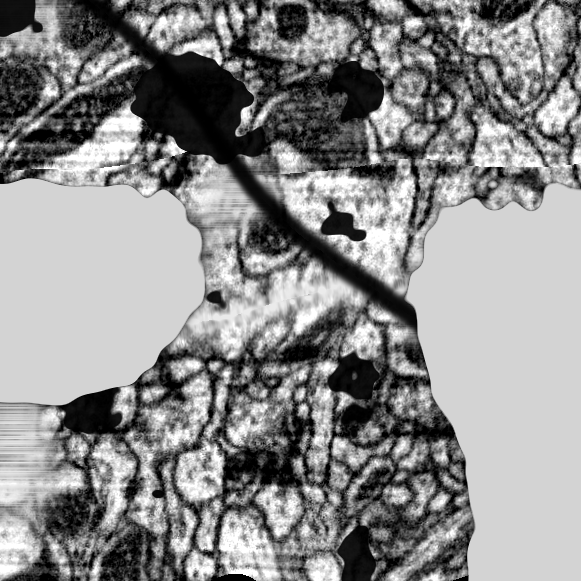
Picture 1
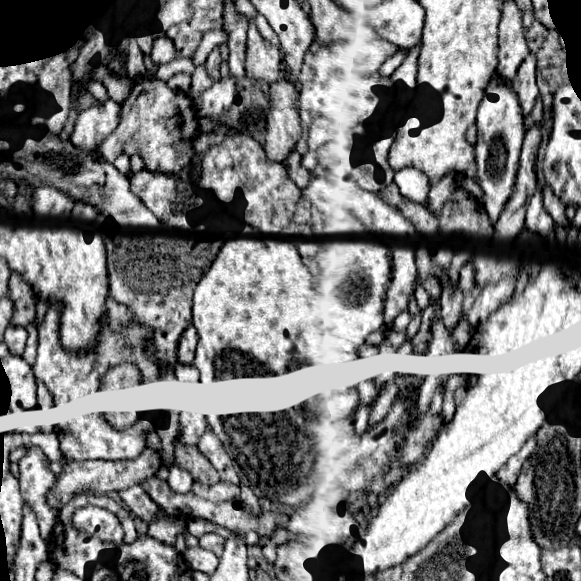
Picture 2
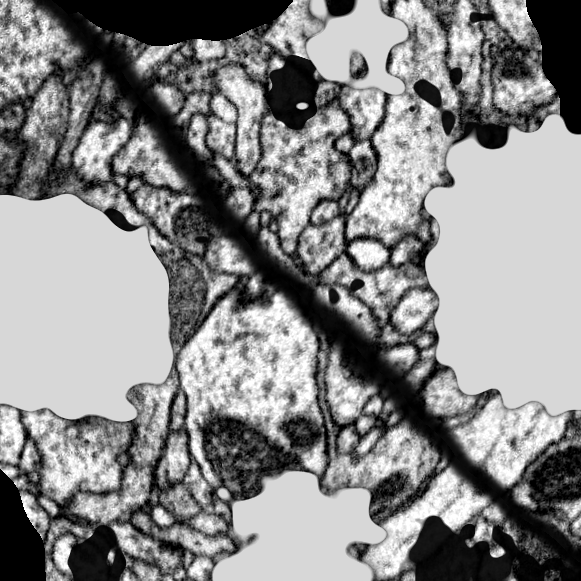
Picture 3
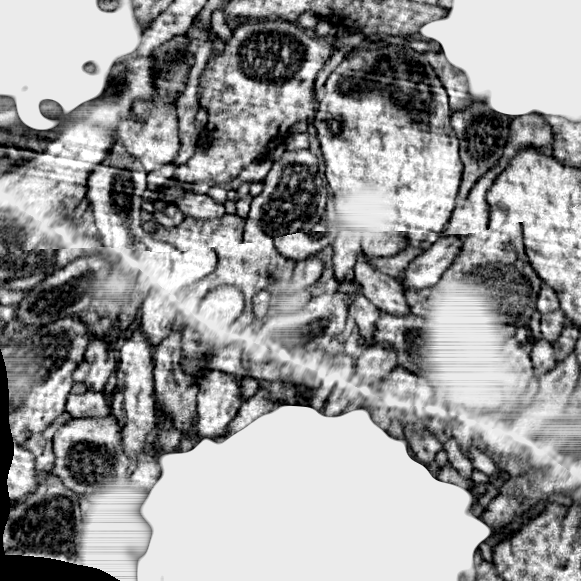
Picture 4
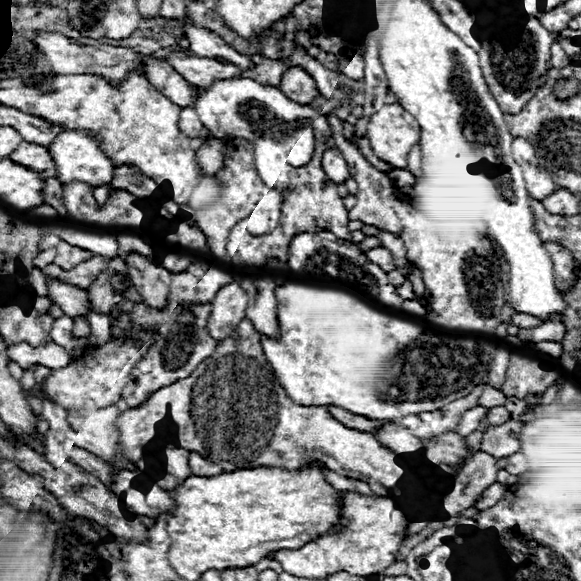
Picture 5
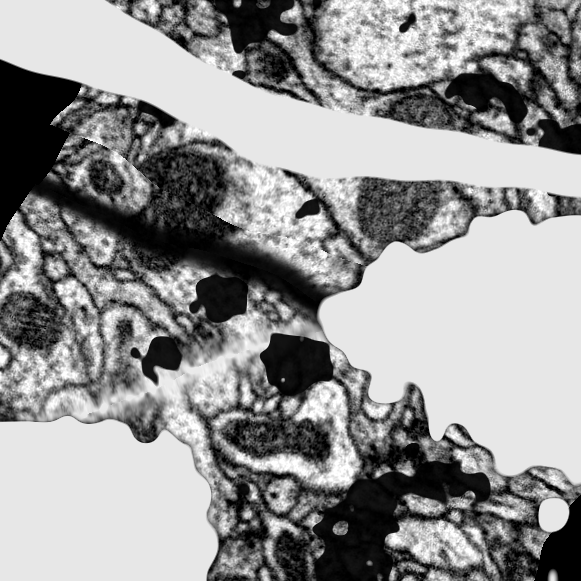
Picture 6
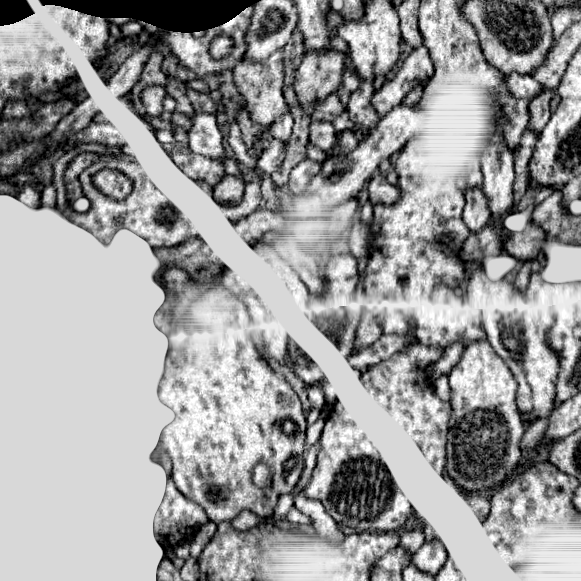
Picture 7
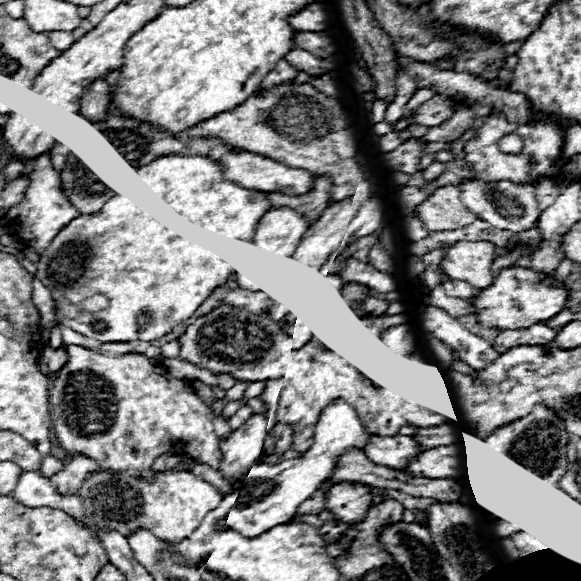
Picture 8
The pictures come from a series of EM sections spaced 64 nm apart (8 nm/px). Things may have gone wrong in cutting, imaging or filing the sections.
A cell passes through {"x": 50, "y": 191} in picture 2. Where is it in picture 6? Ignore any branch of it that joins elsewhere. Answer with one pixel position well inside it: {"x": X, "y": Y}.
{"x": 511, "y": 72}

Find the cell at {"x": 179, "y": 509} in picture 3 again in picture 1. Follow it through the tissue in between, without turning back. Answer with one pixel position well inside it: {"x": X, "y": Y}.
{"x": 410, "y": 88}

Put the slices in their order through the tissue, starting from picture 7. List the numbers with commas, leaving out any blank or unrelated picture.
7, 8, 4, 6, 1, 5, 3, 2

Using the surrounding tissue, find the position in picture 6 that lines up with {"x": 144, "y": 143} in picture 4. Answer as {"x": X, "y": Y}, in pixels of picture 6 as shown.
{"x": 206, "y": 386}

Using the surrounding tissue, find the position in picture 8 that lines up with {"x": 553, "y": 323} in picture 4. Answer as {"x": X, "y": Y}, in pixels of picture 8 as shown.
{"x": 310, "y": 57}

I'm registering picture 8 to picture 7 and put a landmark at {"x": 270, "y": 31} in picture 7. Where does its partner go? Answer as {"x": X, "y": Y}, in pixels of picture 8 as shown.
{"x": 504, "y": 210}

